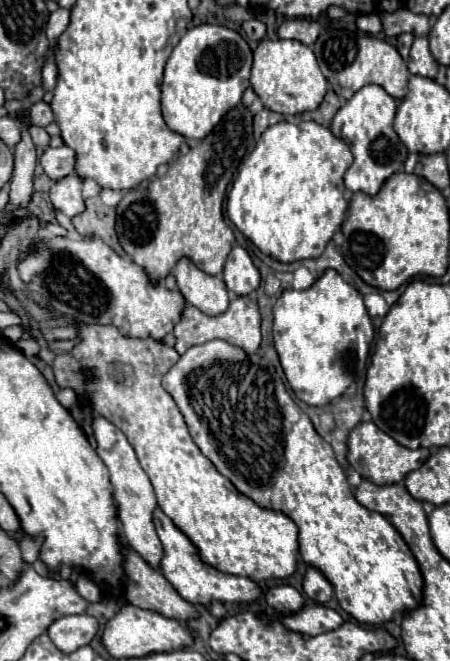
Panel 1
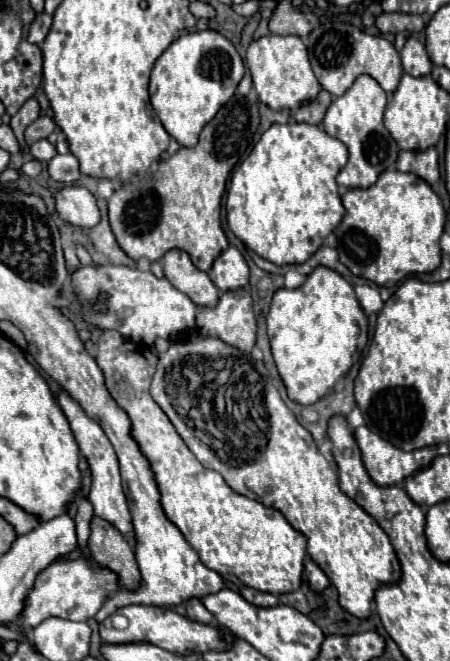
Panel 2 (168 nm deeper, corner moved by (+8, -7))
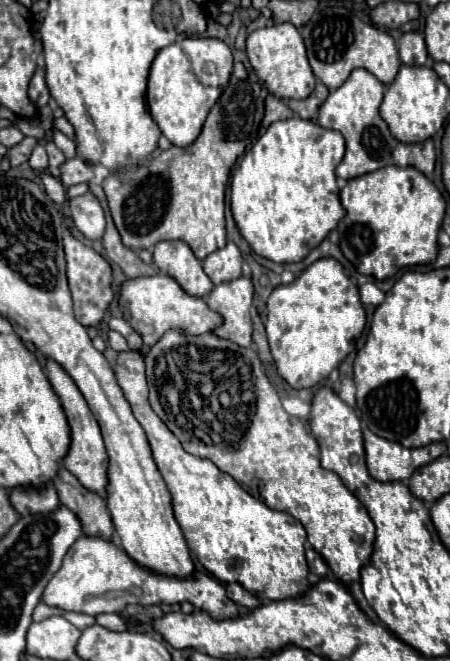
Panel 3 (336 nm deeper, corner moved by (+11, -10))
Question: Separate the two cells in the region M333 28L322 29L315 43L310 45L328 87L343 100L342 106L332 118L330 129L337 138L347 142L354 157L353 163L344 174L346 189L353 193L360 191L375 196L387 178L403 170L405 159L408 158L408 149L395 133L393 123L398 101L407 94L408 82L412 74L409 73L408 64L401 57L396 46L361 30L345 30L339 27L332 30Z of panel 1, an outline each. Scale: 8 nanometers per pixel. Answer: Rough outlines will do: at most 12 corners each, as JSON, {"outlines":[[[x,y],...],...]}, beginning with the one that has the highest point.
{"outlines":[[[322,29],[310,48],[347,101],[367,84],[400,101],[412,74],[396,46]],[[367,84],[343,101],[331,133],[353,163],[346,189],[375,196],[403,170],[398,101]]]}

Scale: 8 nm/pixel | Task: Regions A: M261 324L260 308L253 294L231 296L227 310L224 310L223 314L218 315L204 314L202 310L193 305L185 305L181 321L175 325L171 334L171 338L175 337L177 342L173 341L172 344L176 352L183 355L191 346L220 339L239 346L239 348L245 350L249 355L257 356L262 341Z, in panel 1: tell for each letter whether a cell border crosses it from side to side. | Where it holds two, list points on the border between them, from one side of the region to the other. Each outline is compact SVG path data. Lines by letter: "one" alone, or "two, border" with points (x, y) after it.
A: one

